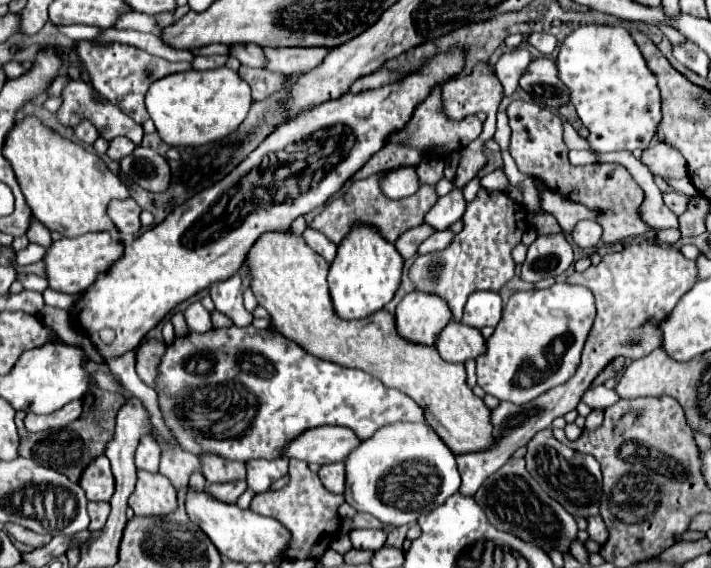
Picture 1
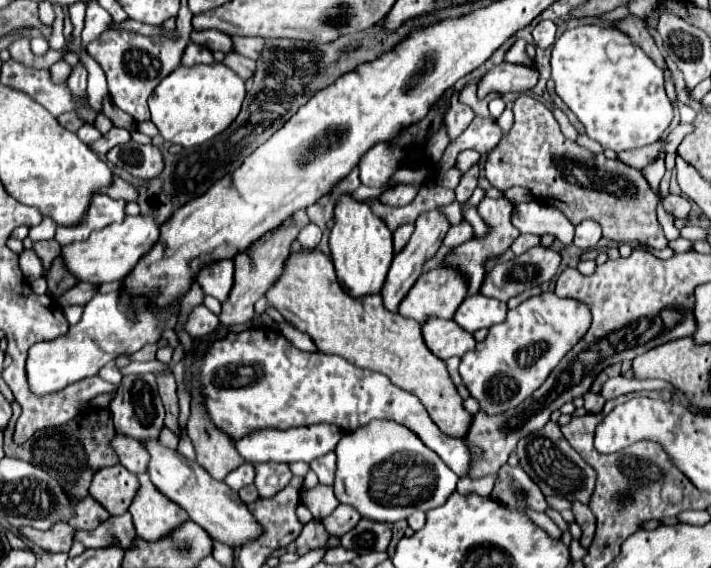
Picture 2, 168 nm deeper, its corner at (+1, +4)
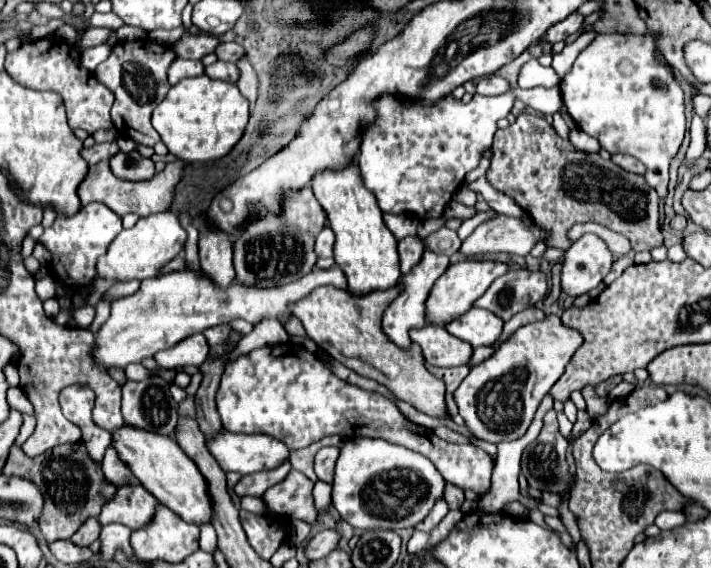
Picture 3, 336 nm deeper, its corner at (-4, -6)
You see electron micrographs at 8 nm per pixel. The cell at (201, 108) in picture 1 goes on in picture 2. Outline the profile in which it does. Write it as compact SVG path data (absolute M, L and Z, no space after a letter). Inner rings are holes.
M223 63L179 67L165 77L149 97L151 121L157 125L161 137L169 143L183 147L195 147L217 133L225 131L229 123L239 115L245 99L245 83Z

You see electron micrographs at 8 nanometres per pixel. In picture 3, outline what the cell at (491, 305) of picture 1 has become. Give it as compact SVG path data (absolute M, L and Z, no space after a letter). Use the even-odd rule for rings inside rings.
M472 307L458 319L450 321L446 325L446 331L458 339L470 343L472 347L480 347L480 345L492 345L500 337L502 325L504 325L504 321L500 317L496 317L492 311Z

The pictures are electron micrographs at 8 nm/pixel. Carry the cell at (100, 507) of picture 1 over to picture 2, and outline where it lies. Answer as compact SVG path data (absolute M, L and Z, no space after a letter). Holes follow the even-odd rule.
M87 495L85 499L81 499L75 505L75 517L69 521L69 525L73 529L95 529L107 517L109 517L109 513L105 513L105 509L101 505L97 505L97 501L93 501L93 497Z

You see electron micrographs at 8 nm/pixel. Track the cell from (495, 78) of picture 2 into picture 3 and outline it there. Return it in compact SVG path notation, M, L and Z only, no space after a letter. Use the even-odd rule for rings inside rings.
M498 75L482 77L476 85L478 95L500 95L500 93L506 93L508 89L510 89L508 81L504 77L498 77Z

